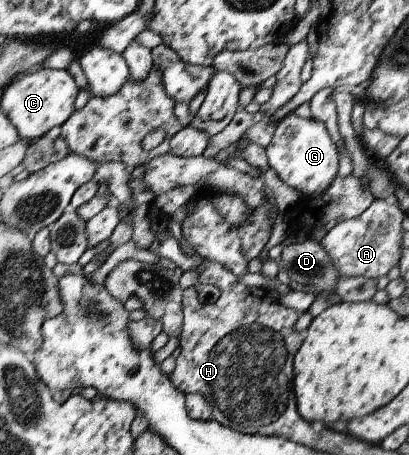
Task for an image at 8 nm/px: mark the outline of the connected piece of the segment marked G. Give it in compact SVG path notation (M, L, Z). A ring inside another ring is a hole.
M293 112L279 120L271 142L266 146L266 154L268 164L277 172L277 176L285 184L307 196L325 192L331 186L333 178L337 176L339 168L337 145L329 136L325 124L313 117L303 120Z

